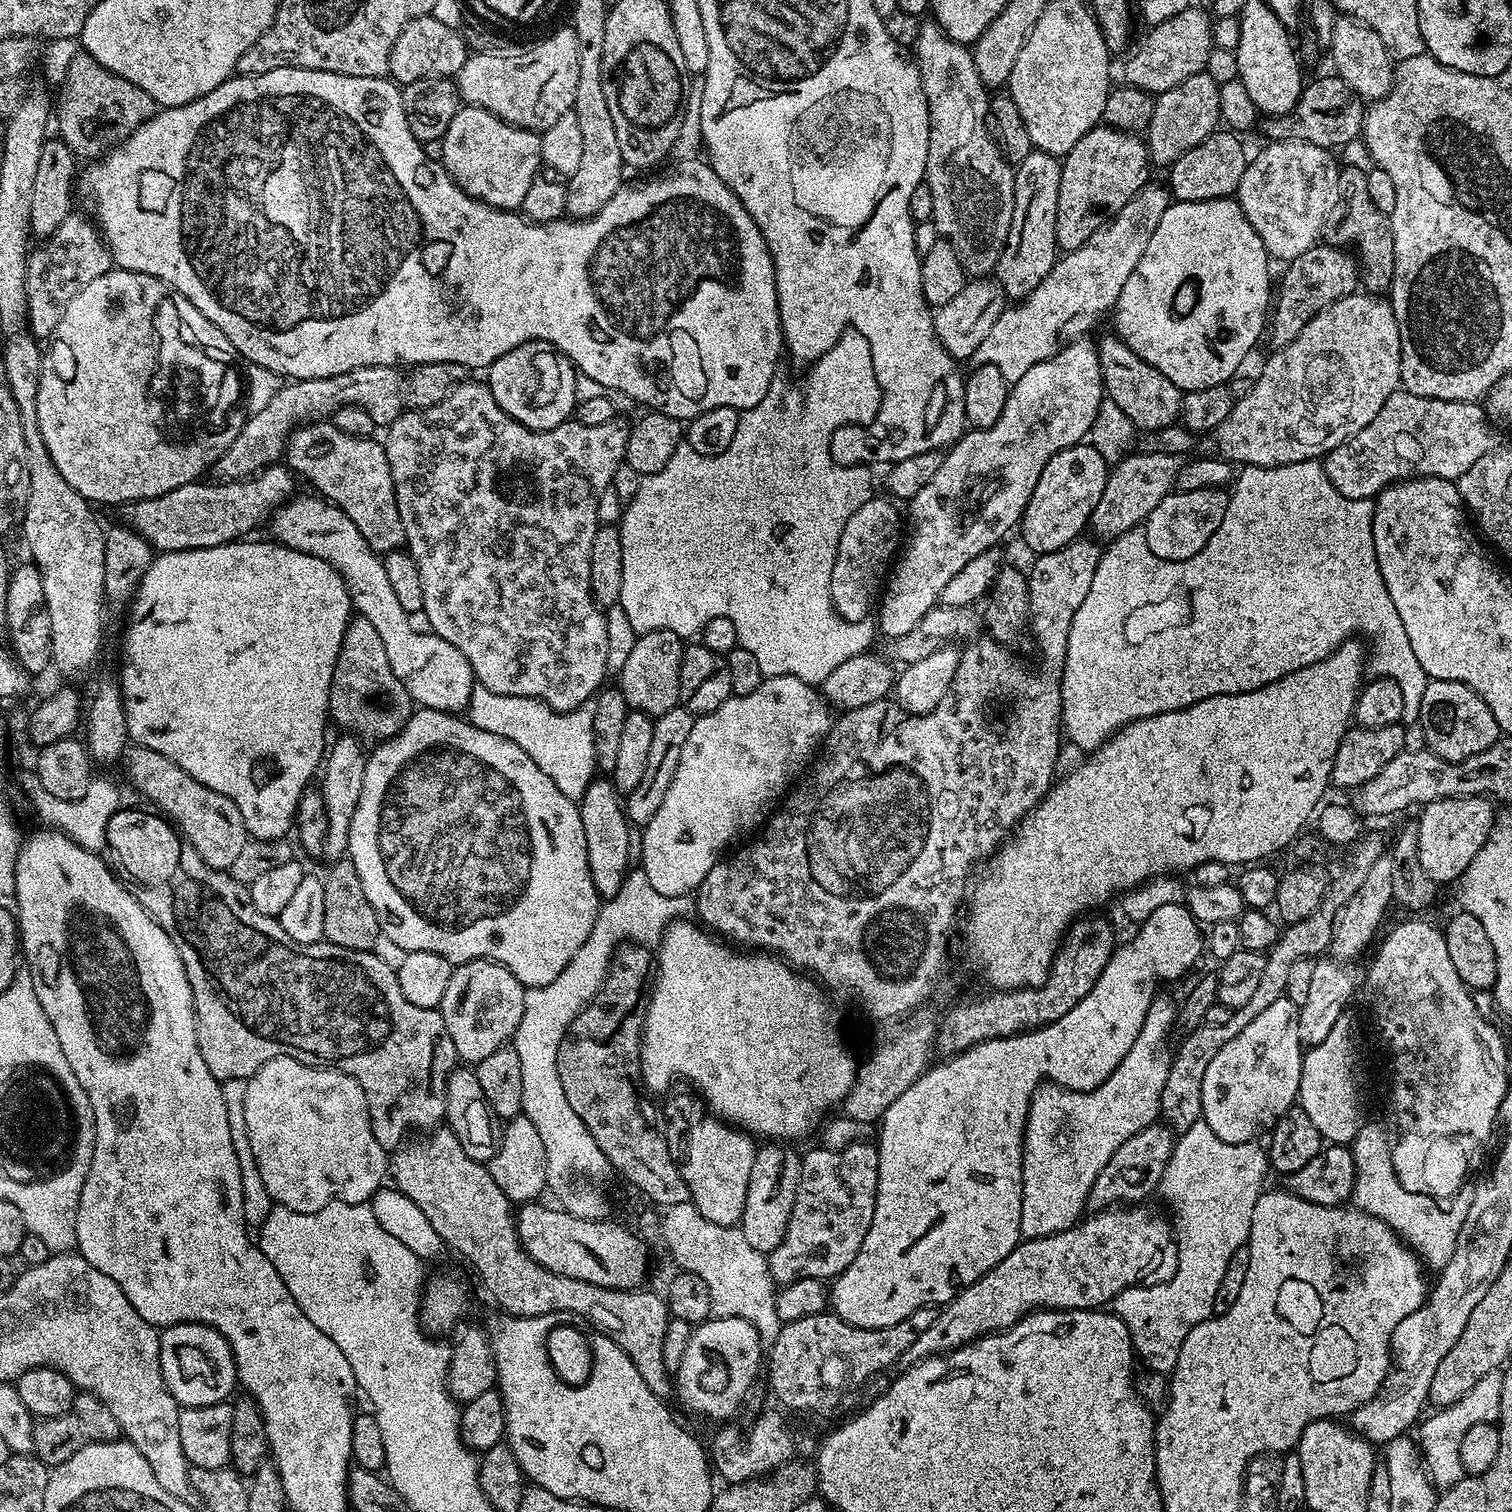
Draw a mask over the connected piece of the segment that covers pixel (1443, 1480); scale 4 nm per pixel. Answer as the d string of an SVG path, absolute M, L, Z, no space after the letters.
M1499 1371L1486 1374L1478 1382L1478 1386L1474 1386L1474 1390L1470 1390L1470 1394L1464 1401L1451 1404L1449 1408L1433 1411L1431 1413L1433 1416L1428 1421L1425 1419L1419 1425L1419 1428L1421 1428L1418 1443L1424 1457L1424 1466L1428 1469L1428 1479L1437 1489L1443 1490L1454 1486L1466 1475L1462 1466L1462 1450L1460 1449L1466 1430L1470 1430L1470 1426L1499 1421L1500 1407L1502 1406L1502 1382L1500 1377L1501 1373Z

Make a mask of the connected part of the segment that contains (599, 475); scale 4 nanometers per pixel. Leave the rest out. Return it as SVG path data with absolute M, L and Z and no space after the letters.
M468 378L463 383L456 384L448 396L442 398L436 405L432 405L429 408L405 410L401 412L400 417L394 423L387 425L386 432L388 432L388 437L383 437L382 443L386 450L386 458L390 462L390 478L394 478L394 494L398 502L398 514L402 518L402 526L406 530L406 551L412 555L414 562L418 562L418 574L422 574L423 619L428 619L427 627L435 632L437 636L442 637L446 642L450 642L450 646L458 646L458 650L462 650L462 654L466 654L466 658L472 663L472 674L475 683L479 687L486 690L494 690L494 694L502 694L503 696L529 696L535 700L540 700L543 704L548 704L555 712L569 712L589 703L605 683L604 675L609 675L610 672L608 666L608 618L605 609L597 604L595 597L592 596L590 550L594 543L595 532L600 524L598 518L599 495L612 486L614 474L624 464L629 425L627 423L623 424L622 420L617 418L610 422L602 422L602 426L586 426L585 424L569 422L560 424L557 428L539 432L533 428L522 426L522 422L510 418L510 414L506 414L506 410L502 410L502 406L498 406L498 402L494 398L494 394L489 390L487 383L480 381L479 384L473 378Z

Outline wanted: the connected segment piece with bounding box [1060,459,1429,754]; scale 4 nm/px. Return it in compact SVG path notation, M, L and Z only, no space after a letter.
M1319 459L1303 460L1273 468L1250 464L1239 469L1231 485L1222 526L1218 526L1218 530L1210 534L1210 542L1206 542L1206 546L1202 546L1202 550L1198 550L1194 558L1185 560L1158 558L1158 554L1154 554L1146 542L1143 527L1131 528L1115 537L1109 543L1112 545L1101 551L1098 570L1094 570L1094 582L1090 582L1090 591L1087 592L1082 606L1078 606L1078 614L1074 614L1074 622L1070 626L1064 677L1060 680L1062 690L1060 719L1067 743L1069 740L1070 743L1077 744L1084 754L1094 752L1105 740L1109 740L1115 732L1119 732L1130 722L1166 714L1170 710L1189 708L1194 702L1202 702L1202 698L1253 692L1270 682L1278 682L1294 670L1302 670L1300 664L1306 667L1314 662L1322 662L1322 658L1335 652L1345 640L1356 637L1363 638L1370 645L1371 671L1373 668L1372 672L1377 677L1390 676L1395 682L1400 683L1402 694L1405 695L1406 713L1419 714L1422 710L1422 694L1426 694L1429 678L1426 670L1422 670L1422 666L1418 663L1413 648L1410 647L1406 626L1402 626L1402 618L1390 598L1390 590L1386 590L1386 582L1382 582L1382 570L1378 566L1378 558L1374 550L1373 507L1372 500L1355 500L1338 494L1330 478L1326 478L1323 463Z

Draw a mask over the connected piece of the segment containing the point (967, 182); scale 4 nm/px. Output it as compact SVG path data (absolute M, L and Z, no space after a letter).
M935 22L921 23L918 30L918 38L914 45L914 63L918 71L920 71L920 81L922 82L922 90L926 94L926 102L928 103L928 153L926 154L926 170L924 171L924 179L930 186L930 195L934 198L934 210L932 211L932 221L936 224L939 235L943 239L949 240L954 246L954 250L958 254L958 258L962 262L965 273L972 278L984 278L989 274L995 273L996 264L1000 261L1000 256L1004 252L1004 243L1008 237L1010 230L1010 222L1014 214L1014 168L1009 164L1003 156L1000 155L999 147L990 135L989 125L986 123L988 118L988 102L990 99L989 89L985 88L982 78L978 78L978 70L974 66L974 58L972 57L972 48L966 44L959 44L951 40L939 24Z

